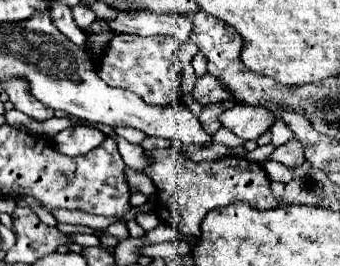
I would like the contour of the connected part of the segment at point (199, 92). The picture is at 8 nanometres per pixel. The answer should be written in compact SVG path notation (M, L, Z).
M205 73L203 77L197 79L195 89L193 89L193 97L201 105L211 105L215 101L233 101L233 103L237 103L237 99L233 99L233 93L229 93L229 89L225 89L221 85L221 81L217 81L211 73Z

